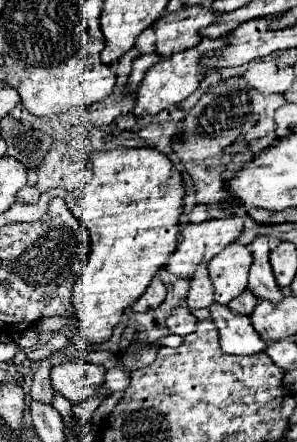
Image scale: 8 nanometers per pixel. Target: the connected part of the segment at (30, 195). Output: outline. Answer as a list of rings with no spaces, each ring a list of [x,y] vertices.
[[[22,187],[18,191],[18,203],[28,203],[28,205],[34,205],[38,203],[38,197],[40,197],[40,191],[36,187]]]

